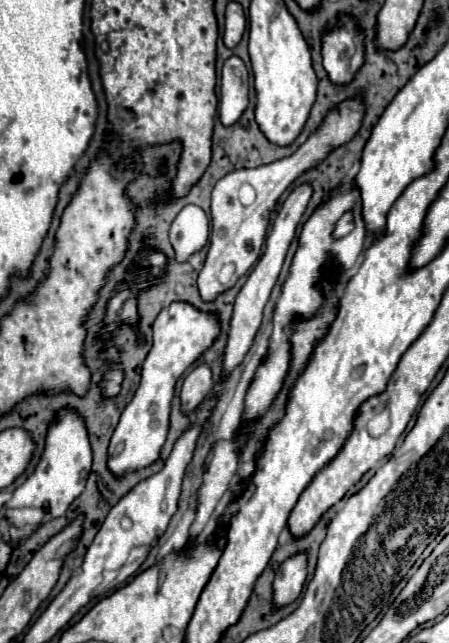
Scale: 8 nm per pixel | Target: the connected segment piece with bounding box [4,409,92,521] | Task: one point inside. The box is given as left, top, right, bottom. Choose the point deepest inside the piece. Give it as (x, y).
(59, 478)

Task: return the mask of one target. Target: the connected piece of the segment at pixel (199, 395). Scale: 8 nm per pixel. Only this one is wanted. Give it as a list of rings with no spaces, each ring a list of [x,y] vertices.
[[[200,365],[190,375],[186,375],[182,383],[182,389],[180,389],[182,413],[190,415],[192,411],[196,411],[210,391],[212,391],[212,373],[206,365]]]

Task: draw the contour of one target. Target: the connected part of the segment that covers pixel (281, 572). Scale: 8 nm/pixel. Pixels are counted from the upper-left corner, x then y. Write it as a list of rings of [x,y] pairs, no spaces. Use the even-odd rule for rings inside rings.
[[[296,553],[280,565],[274,579],[274,603],[278,607],[292,603],[300,595],[302,585],[306,581],[306,567],[308,567],[306,553]]]

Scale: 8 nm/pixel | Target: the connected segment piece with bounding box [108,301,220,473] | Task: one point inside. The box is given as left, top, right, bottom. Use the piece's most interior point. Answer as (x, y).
(182, 333)

